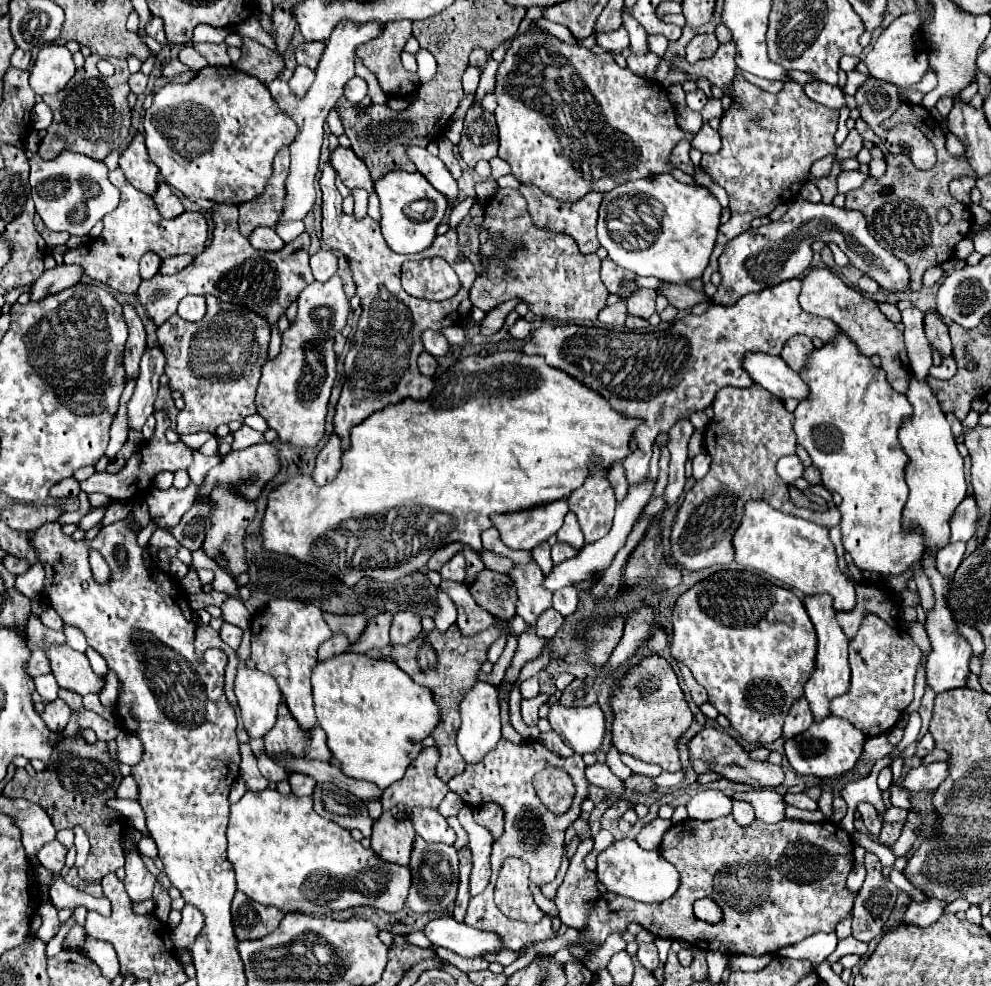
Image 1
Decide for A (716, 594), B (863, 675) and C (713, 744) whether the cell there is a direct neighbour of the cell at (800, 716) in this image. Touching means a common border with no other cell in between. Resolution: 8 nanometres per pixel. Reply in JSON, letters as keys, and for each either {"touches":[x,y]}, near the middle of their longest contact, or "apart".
{"A":{"touches":[787,714]},"B":"apart","C":"apart"}

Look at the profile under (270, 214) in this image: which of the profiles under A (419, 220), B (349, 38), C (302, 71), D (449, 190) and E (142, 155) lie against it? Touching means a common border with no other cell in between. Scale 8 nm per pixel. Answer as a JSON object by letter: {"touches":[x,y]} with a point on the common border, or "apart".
{"A":"apart","B":{"touches":[284,186]},"C":"apart","D":"apart","E":"apart"}

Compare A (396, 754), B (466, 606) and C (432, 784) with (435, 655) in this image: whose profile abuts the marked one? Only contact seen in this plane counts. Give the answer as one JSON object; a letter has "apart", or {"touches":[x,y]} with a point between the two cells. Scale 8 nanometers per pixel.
{"A":{"touches":[423,686]},"B":{"touches":[474,634]},"C":{"touches":[436,766]}}

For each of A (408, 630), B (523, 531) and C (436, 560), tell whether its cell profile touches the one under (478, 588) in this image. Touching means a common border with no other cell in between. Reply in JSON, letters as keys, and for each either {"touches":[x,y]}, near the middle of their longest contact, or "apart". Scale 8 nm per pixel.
{"A":"apart","B":"apart","C":"apart"}

